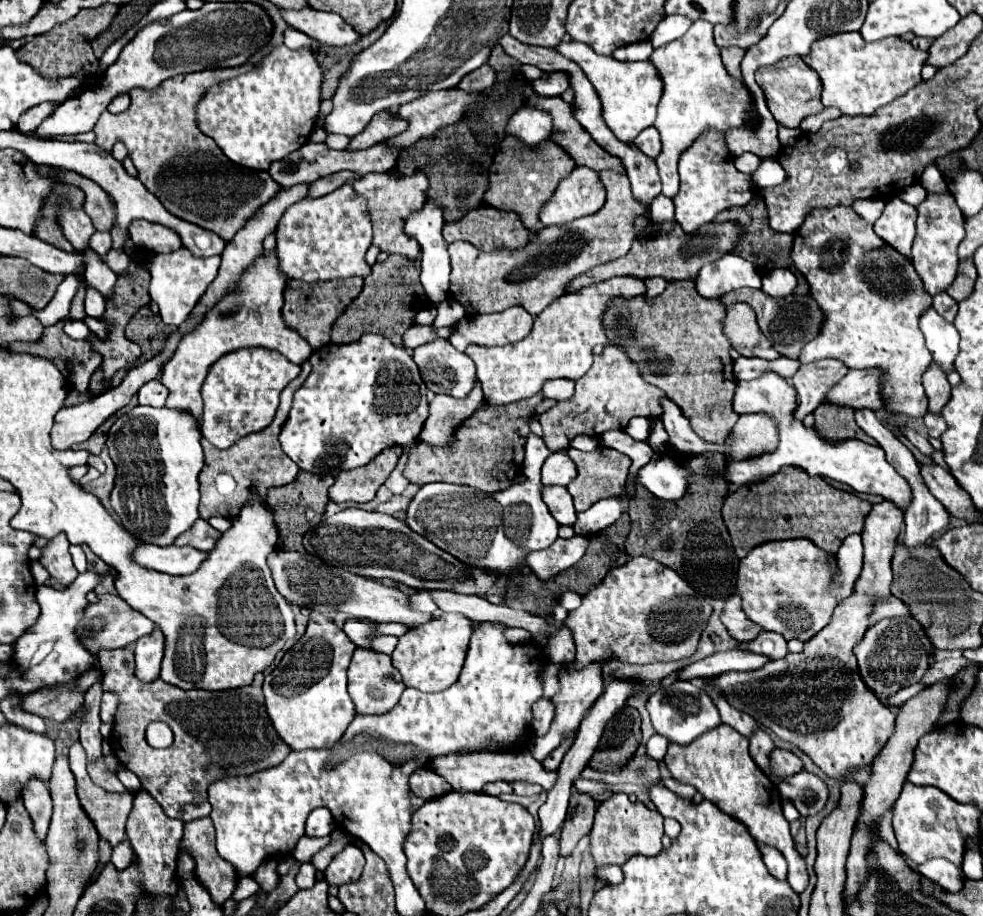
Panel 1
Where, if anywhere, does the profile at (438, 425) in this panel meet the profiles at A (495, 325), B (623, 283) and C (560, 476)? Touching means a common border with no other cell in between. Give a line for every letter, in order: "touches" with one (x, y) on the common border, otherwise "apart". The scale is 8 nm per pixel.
A: apart
B: touches (481, 391)
C: apart

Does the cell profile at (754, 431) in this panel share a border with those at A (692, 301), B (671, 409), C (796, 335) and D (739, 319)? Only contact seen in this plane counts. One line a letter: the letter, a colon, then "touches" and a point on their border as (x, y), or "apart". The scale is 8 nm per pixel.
A: touches (732, 429)
B: touches (729, 449)
C: apart
D: apart

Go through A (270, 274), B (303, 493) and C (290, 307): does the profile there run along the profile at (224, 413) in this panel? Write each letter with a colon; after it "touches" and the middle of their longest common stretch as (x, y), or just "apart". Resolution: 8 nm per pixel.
A: touches (234, 351)
B: apart
C: apart

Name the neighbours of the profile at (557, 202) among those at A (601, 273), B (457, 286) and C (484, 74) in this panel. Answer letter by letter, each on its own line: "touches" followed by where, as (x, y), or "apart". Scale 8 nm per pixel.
A: apart
B: touches (589, 214)
C: apart

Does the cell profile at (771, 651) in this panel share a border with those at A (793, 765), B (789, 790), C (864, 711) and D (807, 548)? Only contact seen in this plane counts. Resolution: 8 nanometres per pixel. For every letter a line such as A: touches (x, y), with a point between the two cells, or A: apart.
A: apart
B: apart
C: touches (780, 658)
D: touches (776, 633)

